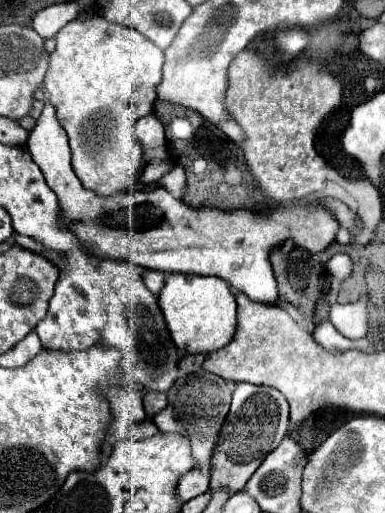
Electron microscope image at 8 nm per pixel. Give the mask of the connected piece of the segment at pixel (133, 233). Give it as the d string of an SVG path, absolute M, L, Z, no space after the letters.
M50 102L44 104L26 148L40 166L48 186L56 190L60 220L64 220L64 226L68 226L78 242L86 244L94 256L100 260L130 260L142 268L160 272L218 276L254 302L274 304L278 300L276 280L270 274L268 260L272 246L294 238L296 246L308 252L320 252L334 240L338 230L338 222L328 210L304 200L296 202L296 206L280 206L262 218L250 210L224 212L218 208L190 208L164 188L128 190L106 198L98 196L94 190L84 188L74 174L68 138Z

